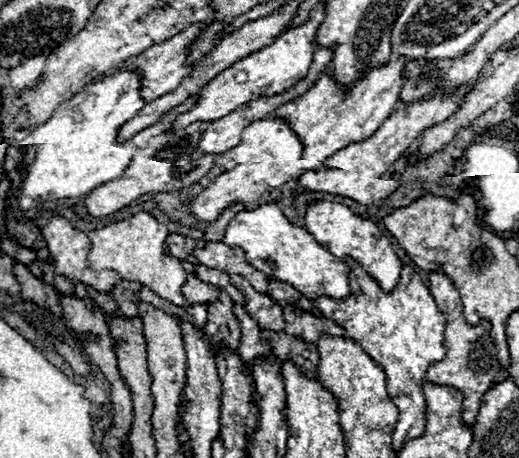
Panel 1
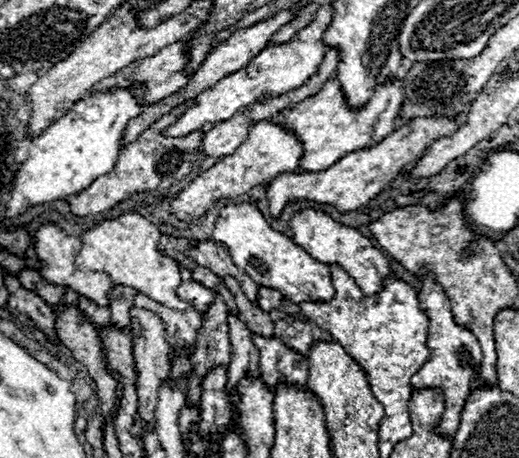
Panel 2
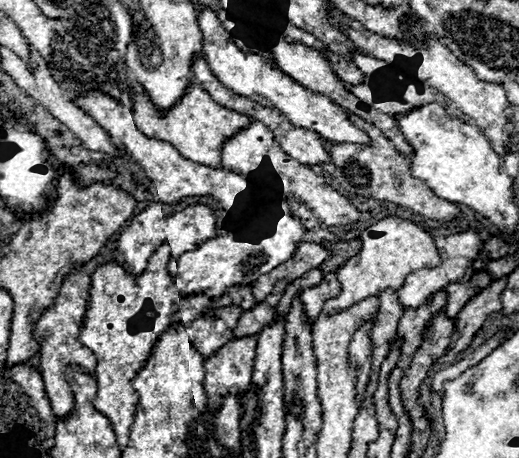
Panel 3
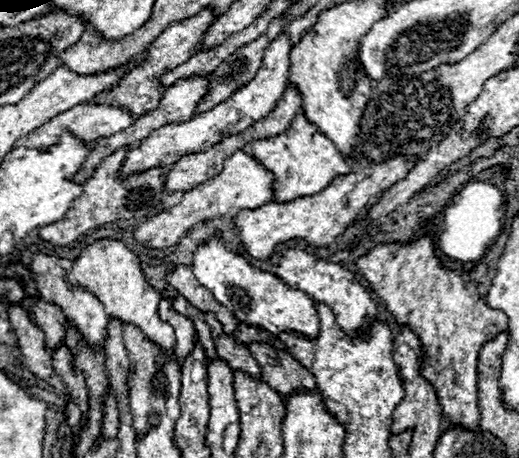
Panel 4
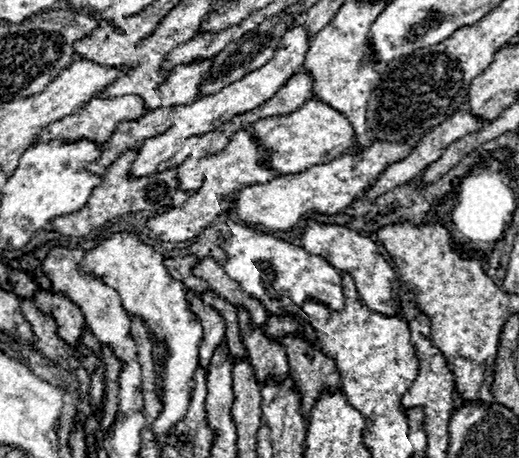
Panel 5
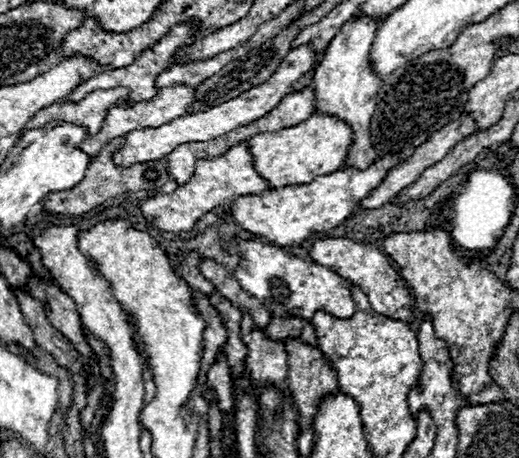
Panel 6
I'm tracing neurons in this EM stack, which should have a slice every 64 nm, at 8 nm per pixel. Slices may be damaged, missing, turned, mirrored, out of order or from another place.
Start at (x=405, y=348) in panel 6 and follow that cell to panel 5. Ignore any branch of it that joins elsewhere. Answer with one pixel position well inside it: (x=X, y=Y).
(x=375, y=363)

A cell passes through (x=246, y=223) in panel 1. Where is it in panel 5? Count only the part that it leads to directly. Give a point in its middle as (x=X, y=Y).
(x=277, y=270)

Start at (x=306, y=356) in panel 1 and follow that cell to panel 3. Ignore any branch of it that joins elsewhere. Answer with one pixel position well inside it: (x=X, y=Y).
(x=230, y=371)

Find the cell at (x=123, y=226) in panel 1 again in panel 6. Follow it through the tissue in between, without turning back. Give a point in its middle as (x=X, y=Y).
(x=153, y=294)

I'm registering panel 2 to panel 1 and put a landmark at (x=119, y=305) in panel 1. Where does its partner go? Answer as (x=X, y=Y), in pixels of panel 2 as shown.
(x=108, y=306)

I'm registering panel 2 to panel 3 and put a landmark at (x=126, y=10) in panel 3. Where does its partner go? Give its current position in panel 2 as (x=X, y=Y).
(x=399, y=20)

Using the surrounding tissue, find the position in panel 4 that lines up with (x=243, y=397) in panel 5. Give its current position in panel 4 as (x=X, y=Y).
(x=219, y=411)

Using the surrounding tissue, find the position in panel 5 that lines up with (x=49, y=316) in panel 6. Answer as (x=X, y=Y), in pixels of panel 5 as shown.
(x=57, y=332)

